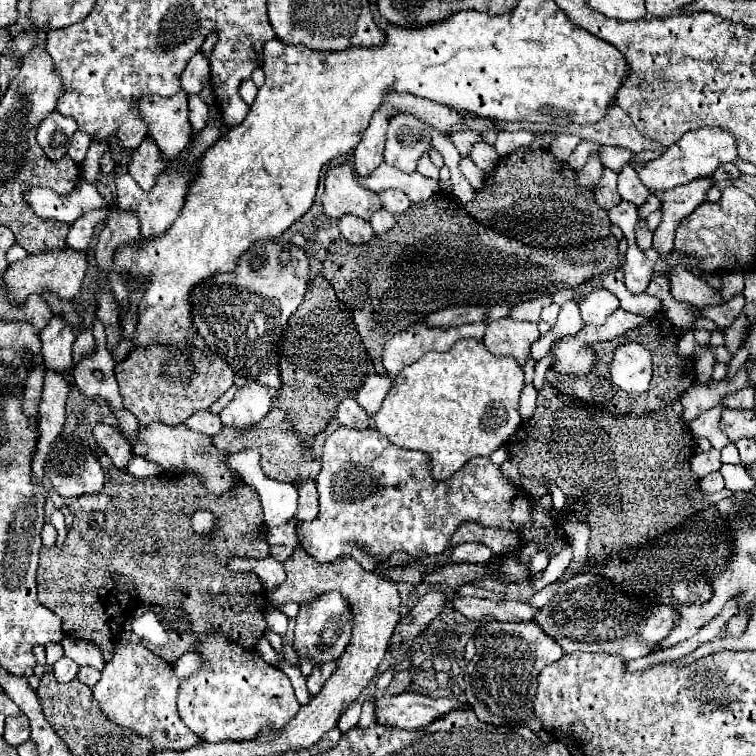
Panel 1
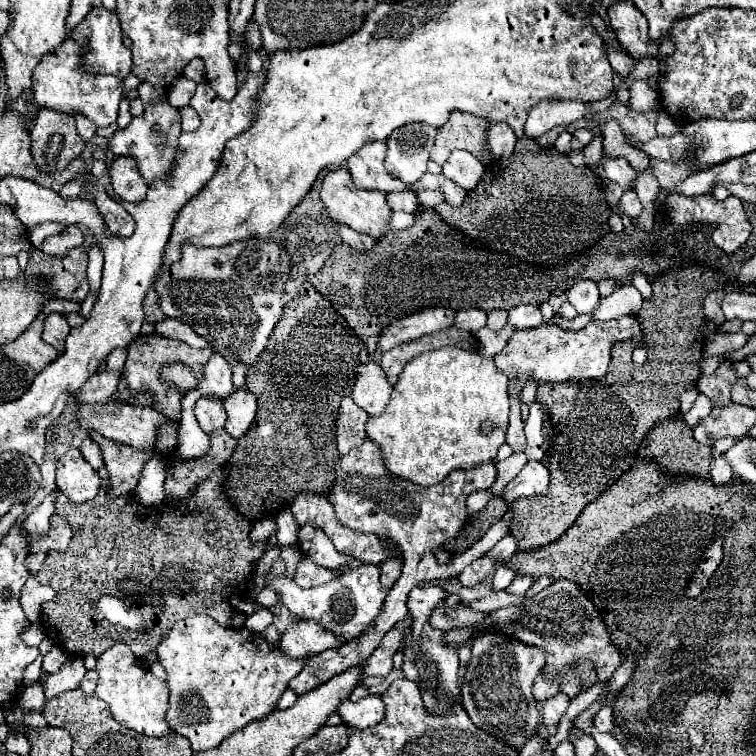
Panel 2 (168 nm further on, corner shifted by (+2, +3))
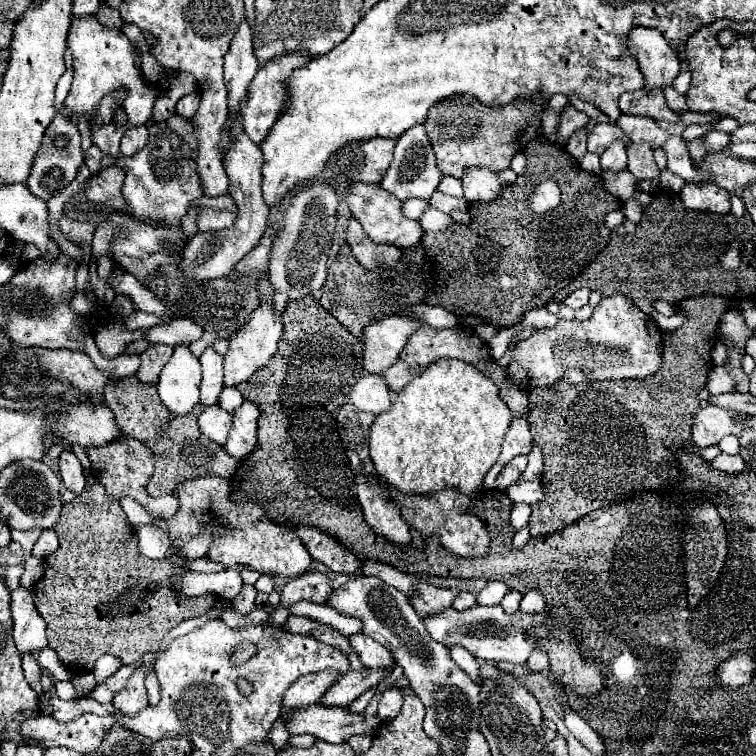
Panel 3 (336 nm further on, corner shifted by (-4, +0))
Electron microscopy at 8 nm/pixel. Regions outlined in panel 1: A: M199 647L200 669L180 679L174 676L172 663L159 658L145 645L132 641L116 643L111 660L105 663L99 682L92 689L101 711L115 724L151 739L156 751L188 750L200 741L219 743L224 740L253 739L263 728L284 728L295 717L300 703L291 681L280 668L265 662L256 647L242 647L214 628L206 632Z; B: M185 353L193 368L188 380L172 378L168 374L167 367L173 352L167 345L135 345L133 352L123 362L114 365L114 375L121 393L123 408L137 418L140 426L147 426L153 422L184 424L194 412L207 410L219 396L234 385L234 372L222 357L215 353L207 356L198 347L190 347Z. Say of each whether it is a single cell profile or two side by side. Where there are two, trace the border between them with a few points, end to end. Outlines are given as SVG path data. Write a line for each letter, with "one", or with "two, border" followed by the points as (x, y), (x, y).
A: two, border (180, 679), (177, 689), (178, 715), (200, 740)
B: one

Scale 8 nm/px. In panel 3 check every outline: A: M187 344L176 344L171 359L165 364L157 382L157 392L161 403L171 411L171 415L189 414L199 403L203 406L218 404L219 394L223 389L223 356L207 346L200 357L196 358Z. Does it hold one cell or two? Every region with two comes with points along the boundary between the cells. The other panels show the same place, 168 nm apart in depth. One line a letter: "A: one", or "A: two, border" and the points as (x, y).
A: two, border (199, 357), (198, 362), (201, 368), (199, 402)

